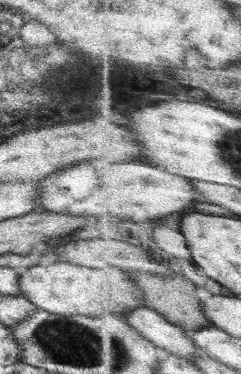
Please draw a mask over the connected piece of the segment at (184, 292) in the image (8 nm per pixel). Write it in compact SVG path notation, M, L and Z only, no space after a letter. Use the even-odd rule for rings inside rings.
M130 270L129 274L146 290L147 307L163 313L169 321L175 322L187 330L198 330L212 325L212 321L207 318L205 310L202 309L204 303L197 295L198 286L193 281L185 279L181 274L164 276L141 270Z

